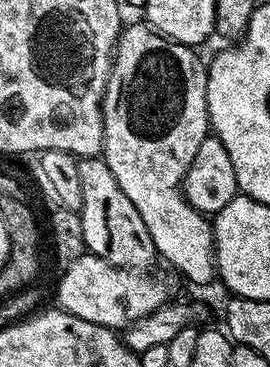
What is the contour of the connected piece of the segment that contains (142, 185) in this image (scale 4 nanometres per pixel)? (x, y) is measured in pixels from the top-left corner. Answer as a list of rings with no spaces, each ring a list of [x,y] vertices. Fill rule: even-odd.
[[[147,22],[132,23],[121,30],[116,38],[116,49],[114,52],[114,62],[112,72],[108,74],[108,84],[104,90],[104,98],[100,101],[100,112],[104,118],[104,141],[102,144],[102,158],[104,163],[114,173],[114,181],[118,181],[118,189],[130,197],[130,202],[138,213],[142,213],[142,221],[146,229],[150,229],[150,241],[154,241],[157,256],[161,260],[165,259],[176,271],[181,271],[192,283],[208,283],[216,275],[216,265],[214,262],[214,248],[212,245],[212,224],[205,216],[201,215],[198,209],[194,209],[186,201],[184,196],[184,178],[190,169],[190,161],[194,161],[194,153],[198,153],[198,145],[202,145],[204,139],[209,138],[210,128],[208,125],[208,102],[206,101],[206,89],[208,81],[205,68],[200,68],[200,59],[196,56],[197,52],[193,48],[174,42],[173,39],[159,35],[154,28],[148,26]]]

